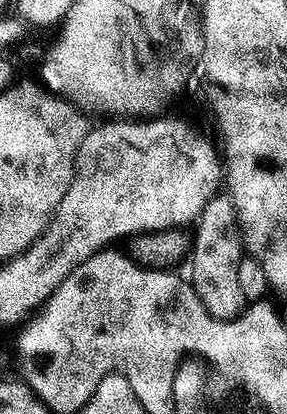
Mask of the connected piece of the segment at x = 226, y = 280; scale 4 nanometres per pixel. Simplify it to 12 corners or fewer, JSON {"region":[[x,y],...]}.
{"region":[[228,194],[195,221],[191,282],[202,307],[235,319],[243,240]]}

